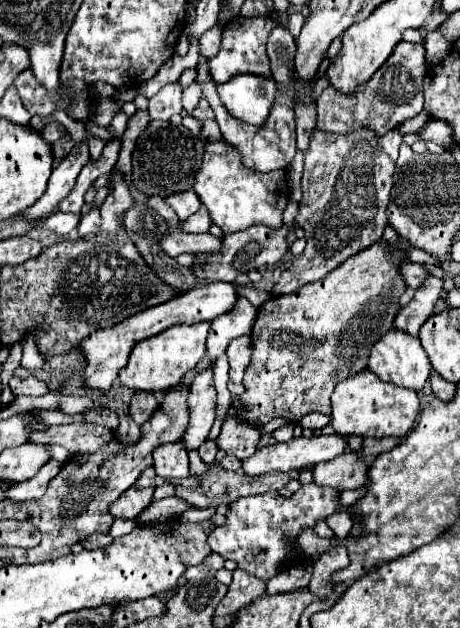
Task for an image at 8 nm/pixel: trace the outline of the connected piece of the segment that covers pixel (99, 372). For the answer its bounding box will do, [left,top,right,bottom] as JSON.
[77,283,239,393]

